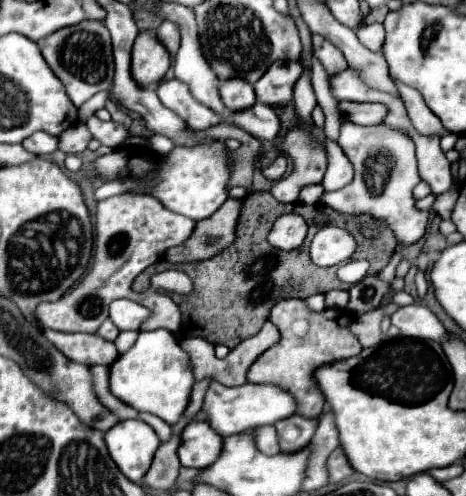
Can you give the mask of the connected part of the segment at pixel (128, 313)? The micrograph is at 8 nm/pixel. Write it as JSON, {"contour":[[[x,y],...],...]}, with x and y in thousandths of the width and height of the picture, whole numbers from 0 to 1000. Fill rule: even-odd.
{"contour":[[[249,605],[240,609],[236,617],[236,641],[240,649],[258,661],[258,665],[300,665],[305,649],[313,641],[322,641],[326,629],[309,617],[300,617],[296,609],[283,609],[283,605]]]}

